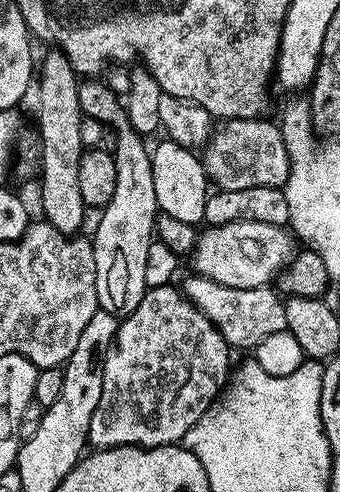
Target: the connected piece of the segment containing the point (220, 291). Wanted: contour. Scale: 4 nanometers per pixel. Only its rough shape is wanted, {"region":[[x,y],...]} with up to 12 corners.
{"region":[[190,273],[180,290],[231,348],[286,330],[273,286]]}

